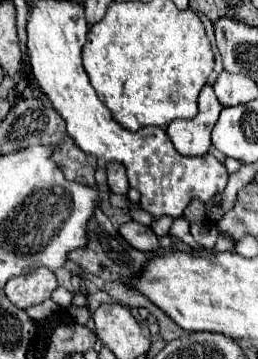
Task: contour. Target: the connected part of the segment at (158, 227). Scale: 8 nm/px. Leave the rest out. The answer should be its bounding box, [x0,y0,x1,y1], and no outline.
[151,216,173,237]

